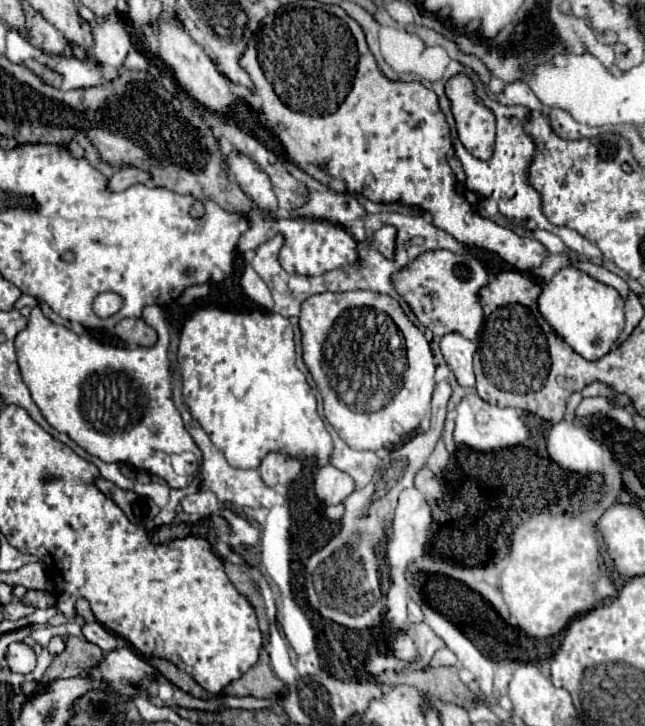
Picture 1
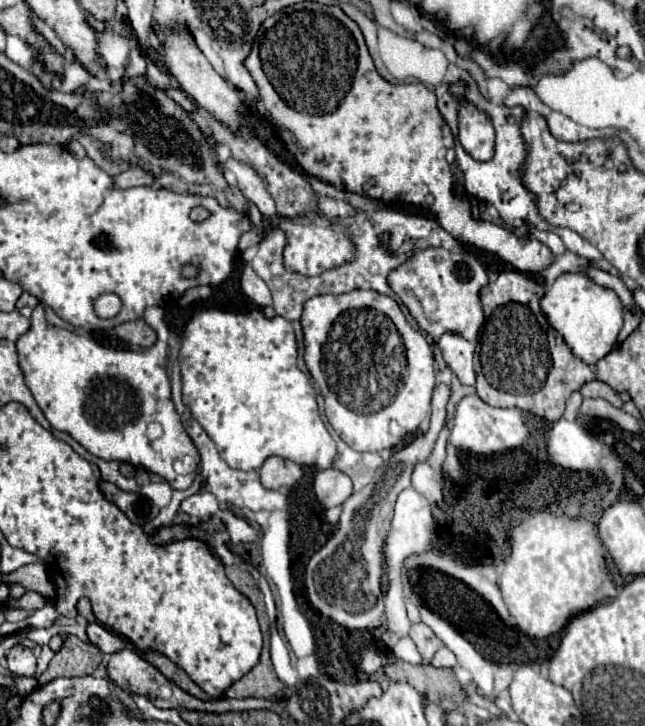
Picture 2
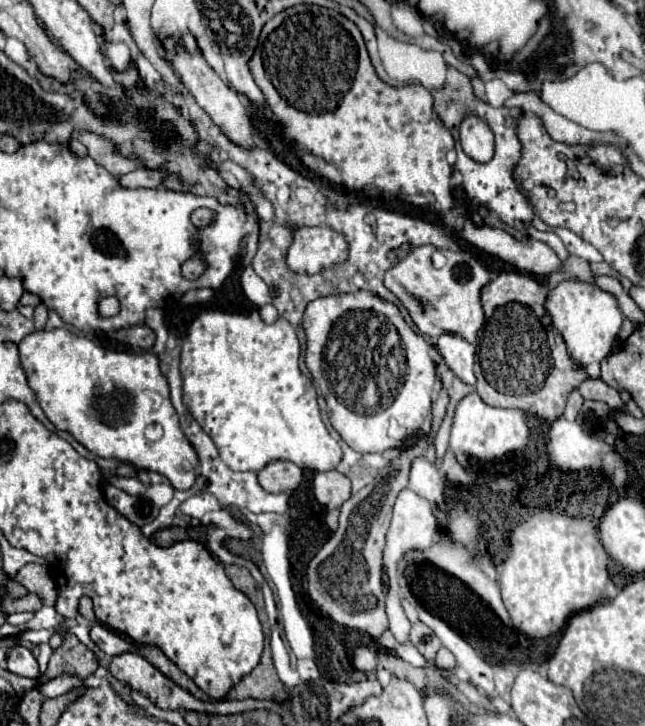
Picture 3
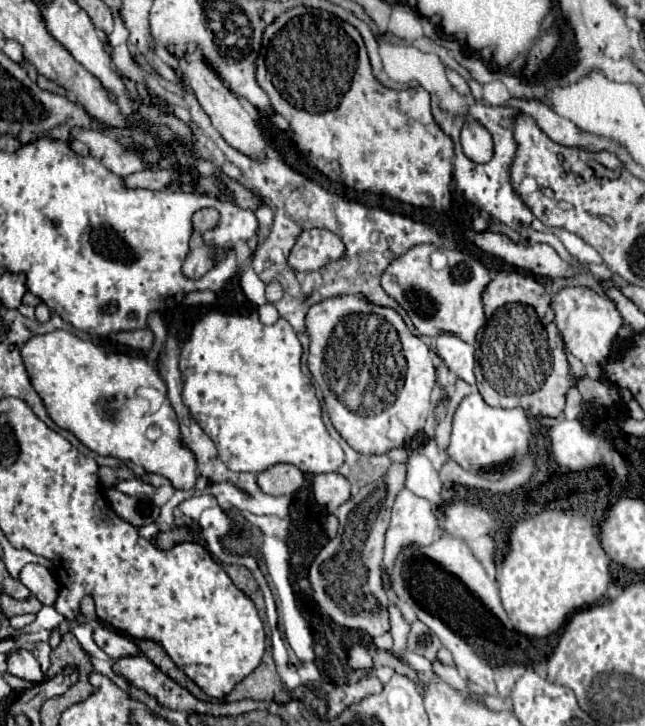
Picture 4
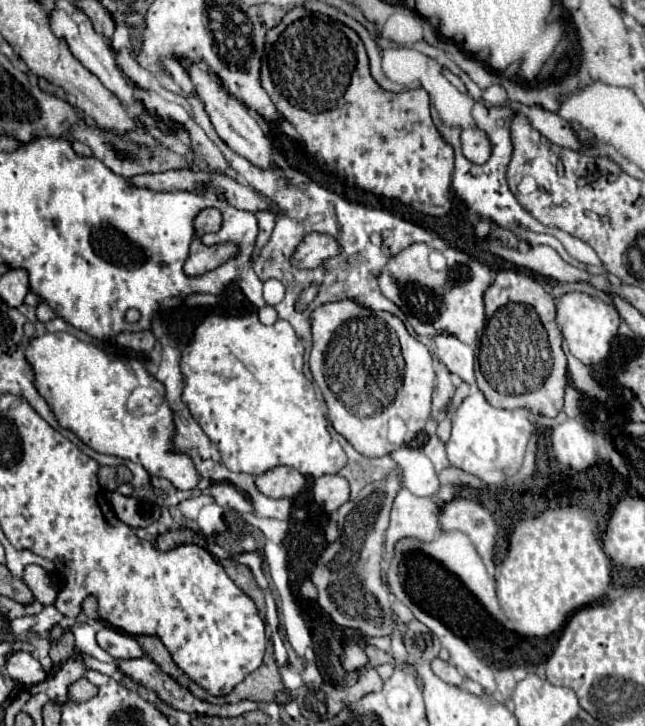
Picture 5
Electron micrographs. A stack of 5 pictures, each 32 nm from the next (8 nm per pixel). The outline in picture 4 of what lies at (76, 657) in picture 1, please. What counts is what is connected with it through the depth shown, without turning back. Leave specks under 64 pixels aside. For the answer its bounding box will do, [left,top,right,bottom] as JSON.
[46,632,94,678]

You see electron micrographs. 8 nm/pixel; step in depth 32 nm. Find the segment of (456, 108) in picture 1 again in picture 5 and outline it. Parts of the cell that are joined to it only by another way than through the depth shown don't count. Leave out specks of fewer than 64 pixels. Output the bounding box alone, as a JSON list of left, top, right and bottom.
[462,126,490,164]

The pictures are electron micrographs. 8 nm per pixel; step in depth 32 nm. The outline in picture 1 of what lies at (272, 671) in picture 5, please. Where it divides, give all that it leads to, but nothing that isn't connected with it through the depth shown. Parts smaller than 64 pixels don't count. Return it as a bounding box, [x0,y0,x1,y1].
[224,652,284,698]

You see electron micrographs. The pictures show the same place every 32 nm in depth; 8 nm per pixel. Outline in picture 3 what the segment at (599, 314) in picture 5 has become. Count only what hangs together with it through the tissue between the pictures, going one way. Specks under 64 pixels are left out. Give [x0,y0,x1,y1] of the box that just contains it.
[546,278,622,379]

